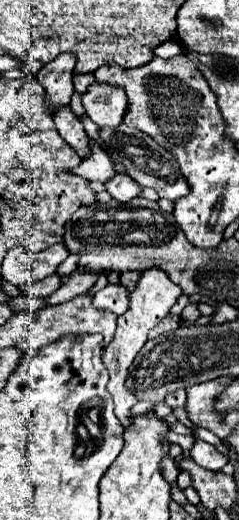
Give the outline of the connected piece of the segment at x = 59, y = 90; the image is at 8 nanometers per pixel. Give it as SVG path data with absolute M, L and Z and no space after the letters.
M63 53L61 57L49 61L49 65L45 65L37 75L37 81L45 89L45 99L49 103L51 115L55 115L61 107L69 105L69 99L75 91L71 81L75 63L77 61L73 61L71 53Z

